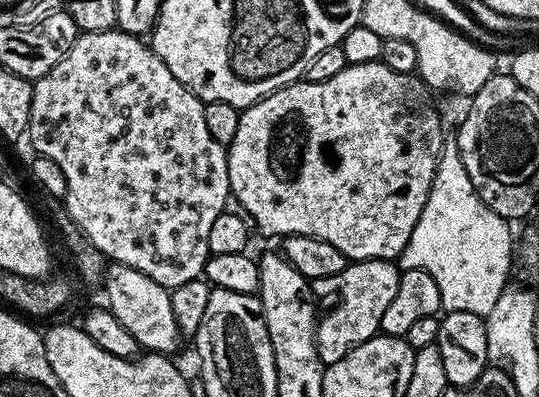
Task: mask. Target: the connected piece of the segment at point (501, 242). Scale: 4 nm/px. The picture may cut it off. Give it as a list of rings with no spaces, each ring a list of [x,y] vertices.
[[[442,142],[427,205],[423,205],[423,213],[419,213],[419,221],[415,221],[415,229],[411,229],[411,237],[401,251],[400,266],[404,269],[423,269],[435,277],[435,285],[439,285],[442,312],[458,311],[486,317],[510,282],[509,258],[515,255],[515,235],[513,239],[509,227],[506,219],[499,217],[499,213],[492,211],[475,193],[475,185],[471,185],[471,177],[467,177],[467,169],[463,169],[463,157],[456,142]]]

